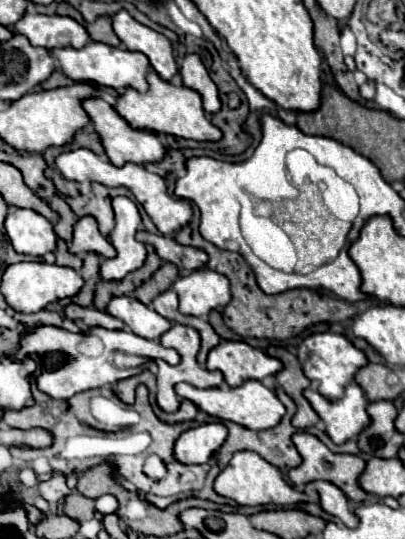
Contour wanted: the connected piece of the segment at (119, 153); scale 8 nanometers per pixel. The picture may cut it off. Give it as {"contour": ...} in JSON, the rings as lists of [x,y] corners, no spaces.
{"contour":[[[101,90],[95,92],[93,99],[83,101],[83,107],[87,111],[87,115],[91,117],[91,121],[95,123],[97,133],[101,135],[103,147],[107,151],[107,157],[111,159],[111,163],[115,167],[123,167],[125,163],[137,163],[137,165],[147,165],[147,163],[155,163],[161,161],[167,153],[167,145],[161,141],[161,137],[153,131],[143,131],[143,129],[135,129],[131,127],[107,101],[103,101]]]}

